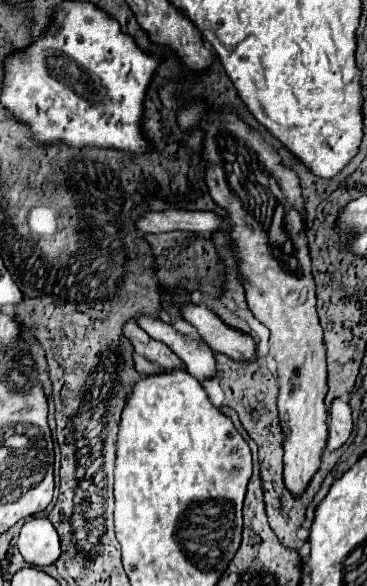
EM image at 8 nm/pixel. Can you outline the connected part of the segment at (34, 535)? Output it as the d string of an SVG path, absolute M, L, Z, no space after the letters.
M29 518L21 528L19 552L33 566L49 566L61 556L59 536L47 518Z

